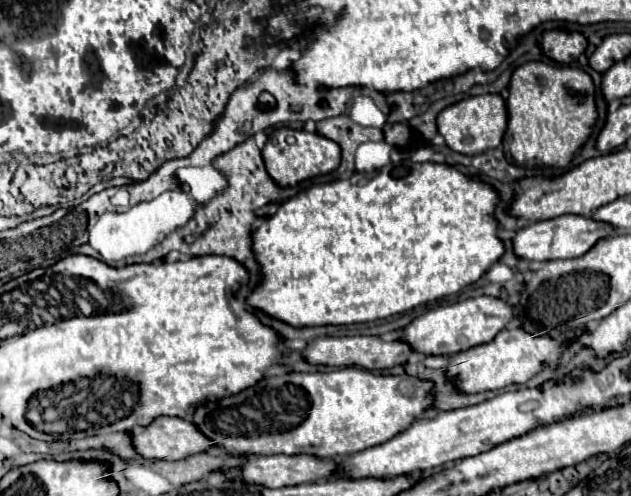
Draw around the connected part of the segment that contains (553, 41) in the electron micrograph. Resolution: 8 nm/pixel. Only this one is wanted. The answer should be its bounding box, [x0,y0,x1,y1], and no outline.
[541,29,587,63]

